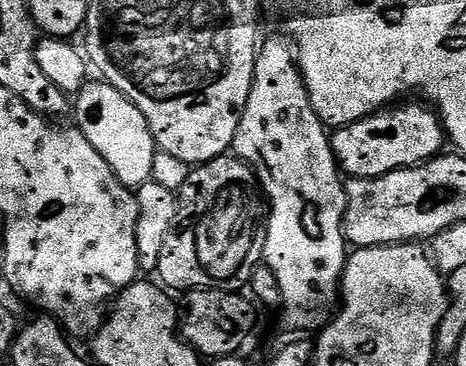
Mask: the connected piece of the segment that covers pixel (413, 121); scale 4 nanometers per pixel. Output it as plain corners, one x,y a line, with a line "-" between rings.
429,105
410,106
407,110
390,108
369,118
362,118
350,126
344,126
333,131
330,146
338,161
338,169
350,178
379,178
393,170
407,170
409,166
420,166
431,158
439,157
447,145
446,131
442,128
442,119

